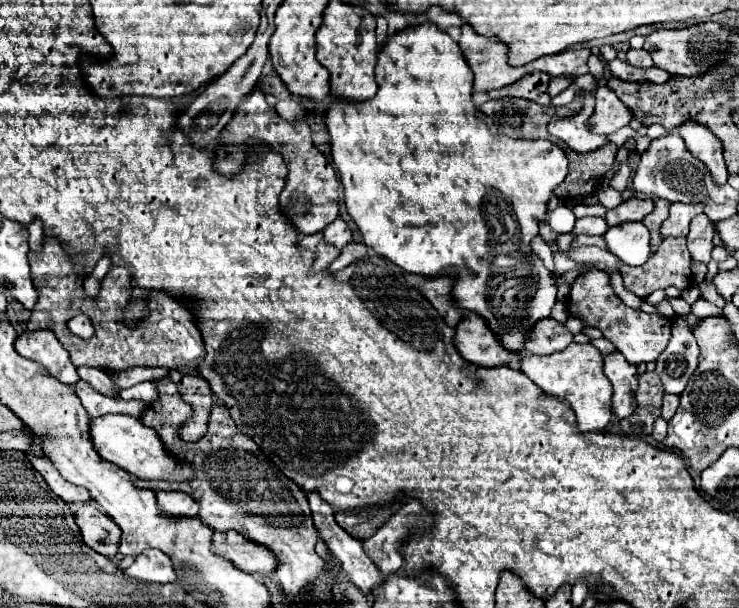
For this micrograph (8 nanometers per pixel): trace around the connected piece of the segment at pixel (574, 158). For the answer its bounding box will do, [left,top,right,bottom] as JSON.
[556,140,618,198]

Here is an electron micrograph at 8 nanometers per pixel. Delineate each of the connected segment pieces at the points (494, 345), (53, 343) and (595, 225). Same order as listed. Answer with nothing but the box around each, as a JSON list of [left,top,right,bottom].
[[454,312,522,366],[16,330,80,384],[574,218,608,236]]

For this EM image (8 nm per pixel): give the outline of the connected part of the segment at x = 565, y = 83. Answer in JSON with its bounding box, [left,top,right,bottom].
[548,75,575,97]

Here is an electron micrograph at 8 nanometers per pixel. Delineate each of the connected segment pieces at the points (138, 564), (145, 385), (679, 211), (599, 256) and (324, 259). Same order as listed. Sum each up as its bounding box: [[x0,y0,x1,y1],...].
[[124,550,176,582],[120,382,156,404],[660,204,702,238],[568,248,620,270],[314,242,340,270]]

